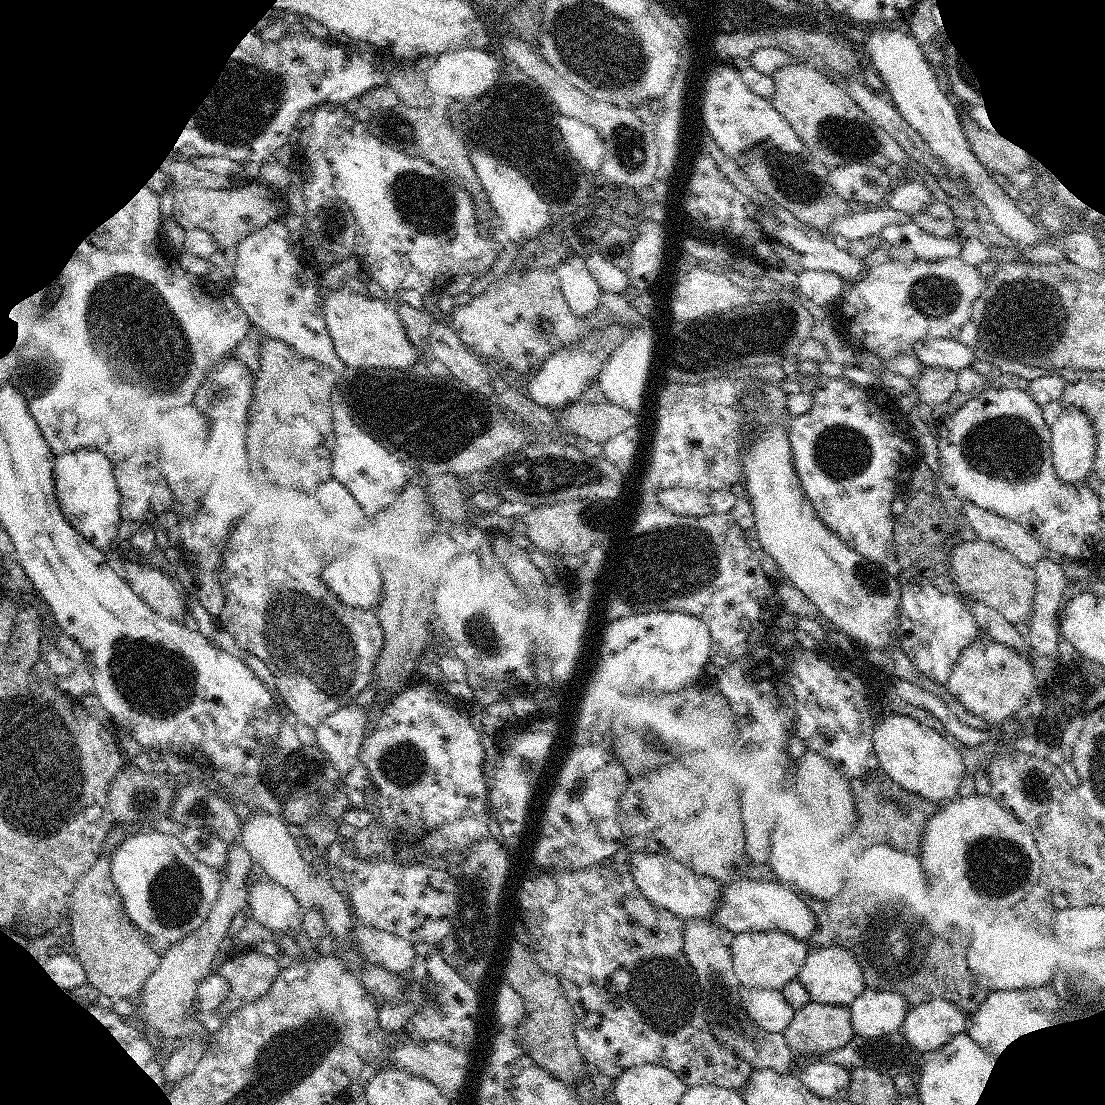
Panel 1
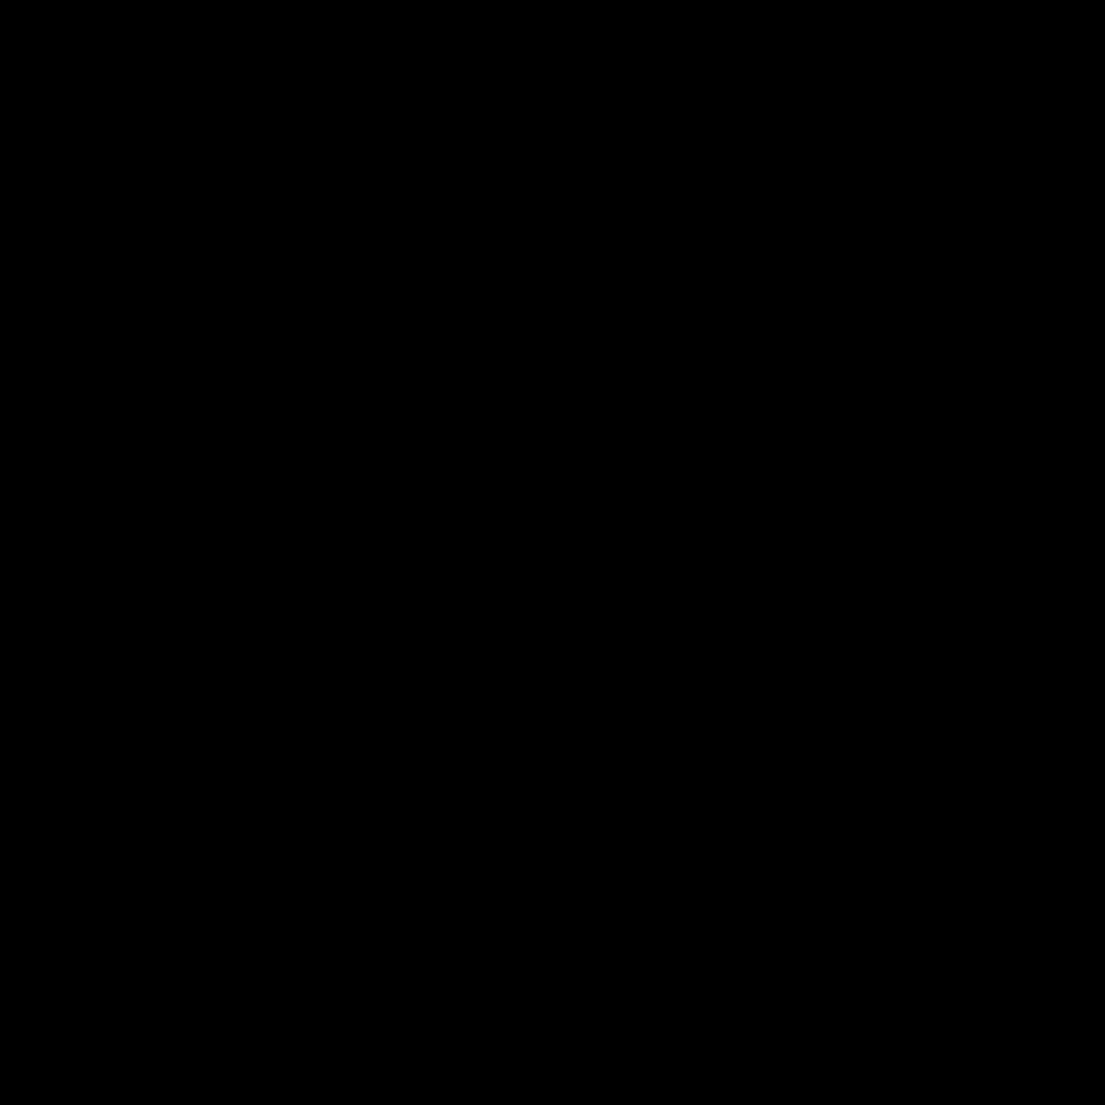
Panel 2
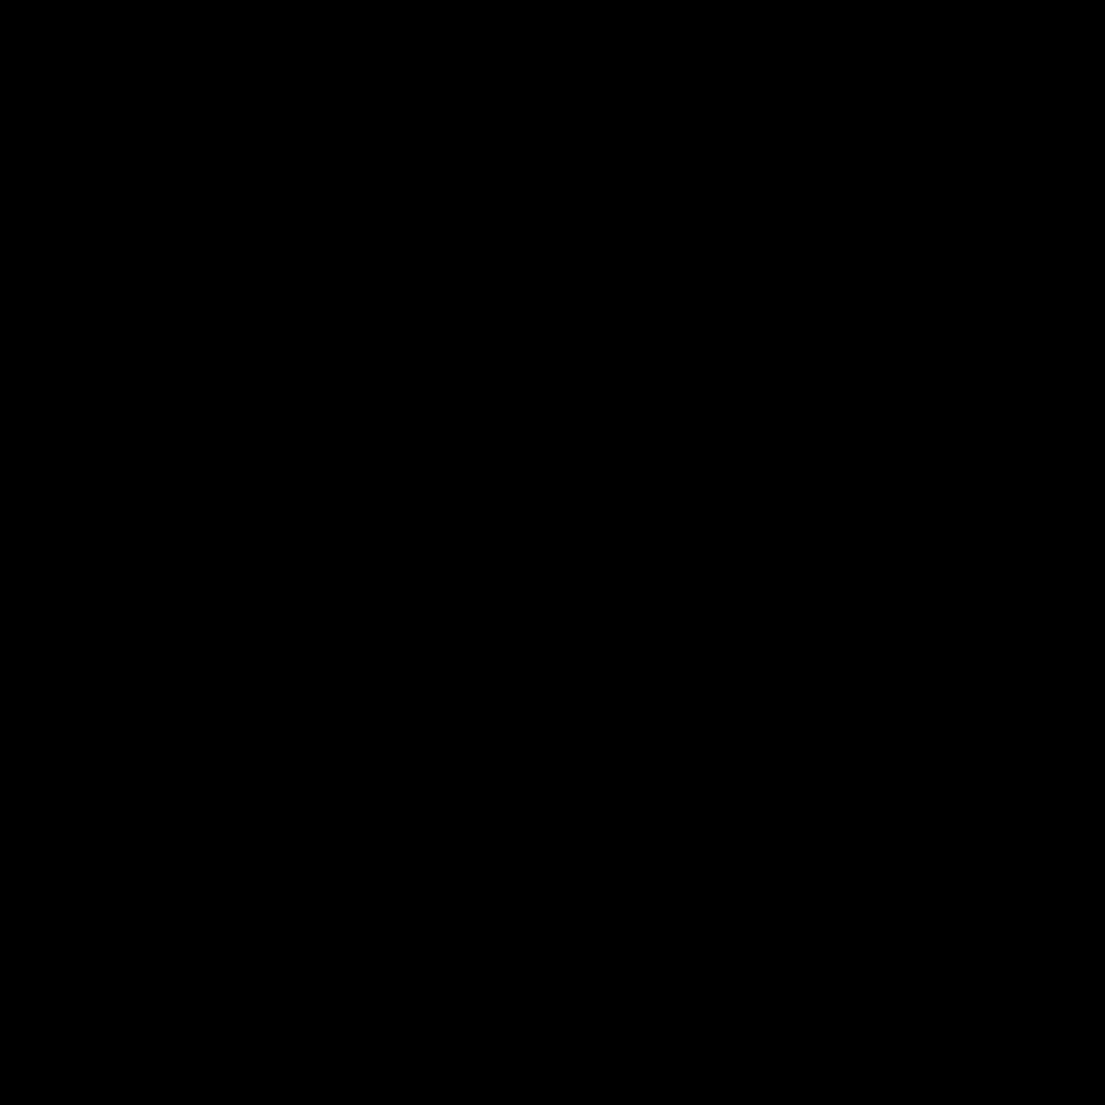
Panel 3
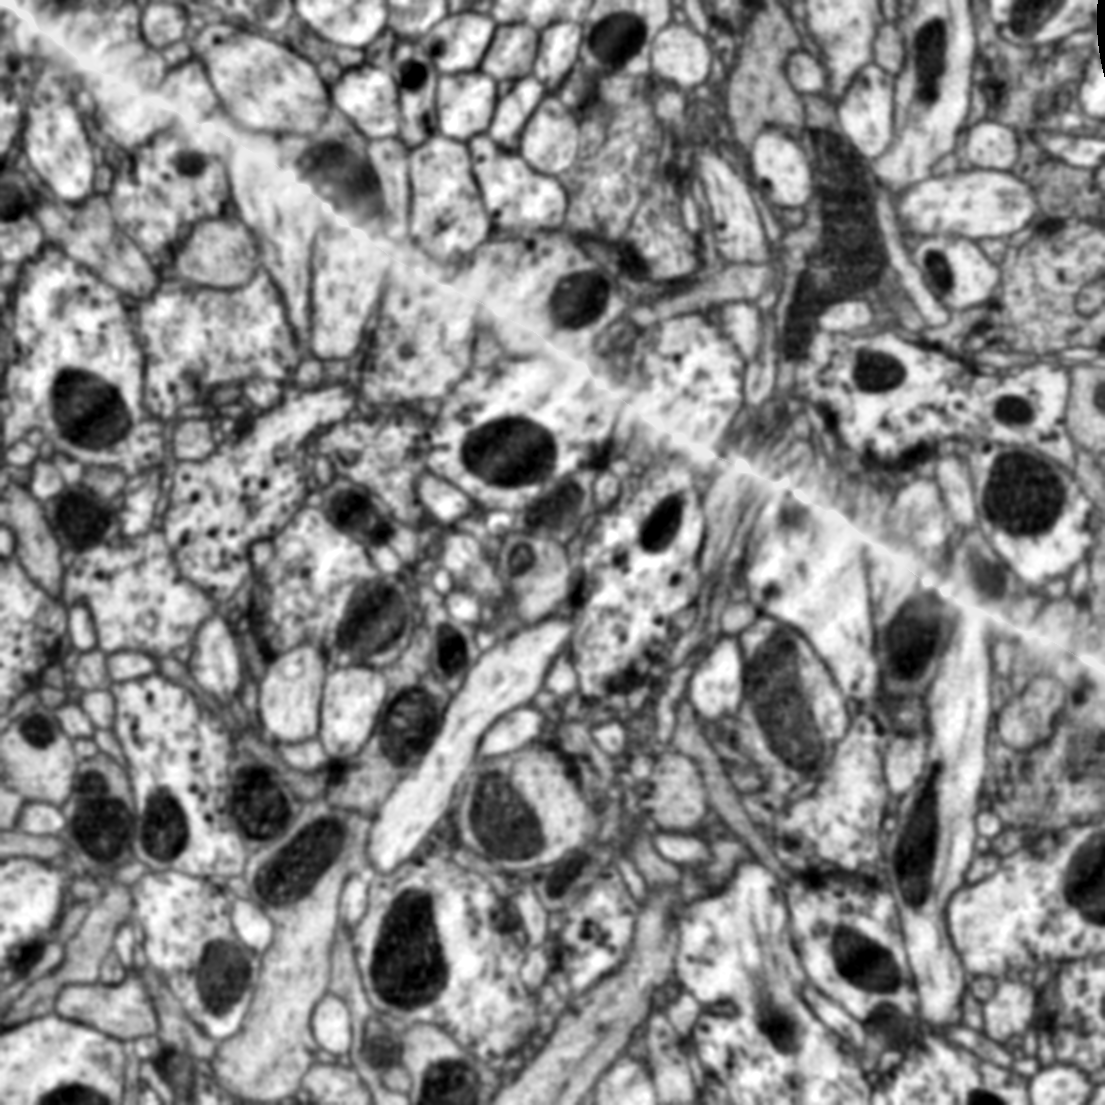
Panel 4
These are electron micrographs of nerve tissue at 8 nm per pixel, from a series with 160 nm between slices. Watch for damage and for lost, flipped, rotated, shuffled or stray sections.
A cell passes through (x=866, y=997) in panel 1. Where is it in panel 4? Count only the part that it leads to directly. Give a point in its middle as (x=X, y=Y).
(x=457, y=43)

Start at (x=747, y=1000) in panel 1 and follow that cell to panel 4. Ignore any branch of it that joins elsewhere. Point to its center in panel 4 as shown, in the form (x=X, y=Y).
(x=559, y=50)

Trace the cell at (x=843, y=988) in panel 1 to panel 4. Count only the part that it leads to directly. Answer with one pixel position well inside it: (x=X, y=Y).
(x=467, y=102)

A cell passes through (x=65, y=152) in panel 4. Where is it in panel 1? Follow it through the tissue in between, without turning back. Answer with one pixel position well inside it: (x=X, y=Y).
(x=1101, y=629)

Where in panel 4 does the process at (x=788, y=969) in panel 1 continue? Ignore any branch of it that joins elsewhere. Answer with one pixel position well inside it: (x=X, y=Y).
(x=551, y=139)

